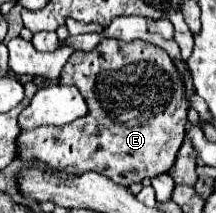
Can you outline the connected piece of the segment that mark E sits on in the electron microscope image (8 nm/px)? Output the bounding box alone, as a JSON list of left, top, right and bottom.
[16,37,188,185]

